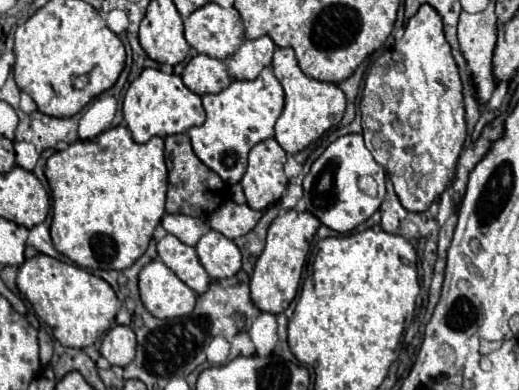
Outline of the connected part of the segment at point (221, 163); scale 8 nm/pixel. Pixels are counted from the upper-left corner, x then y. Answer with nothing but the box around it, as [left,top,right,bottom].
[190,67,284,183]

